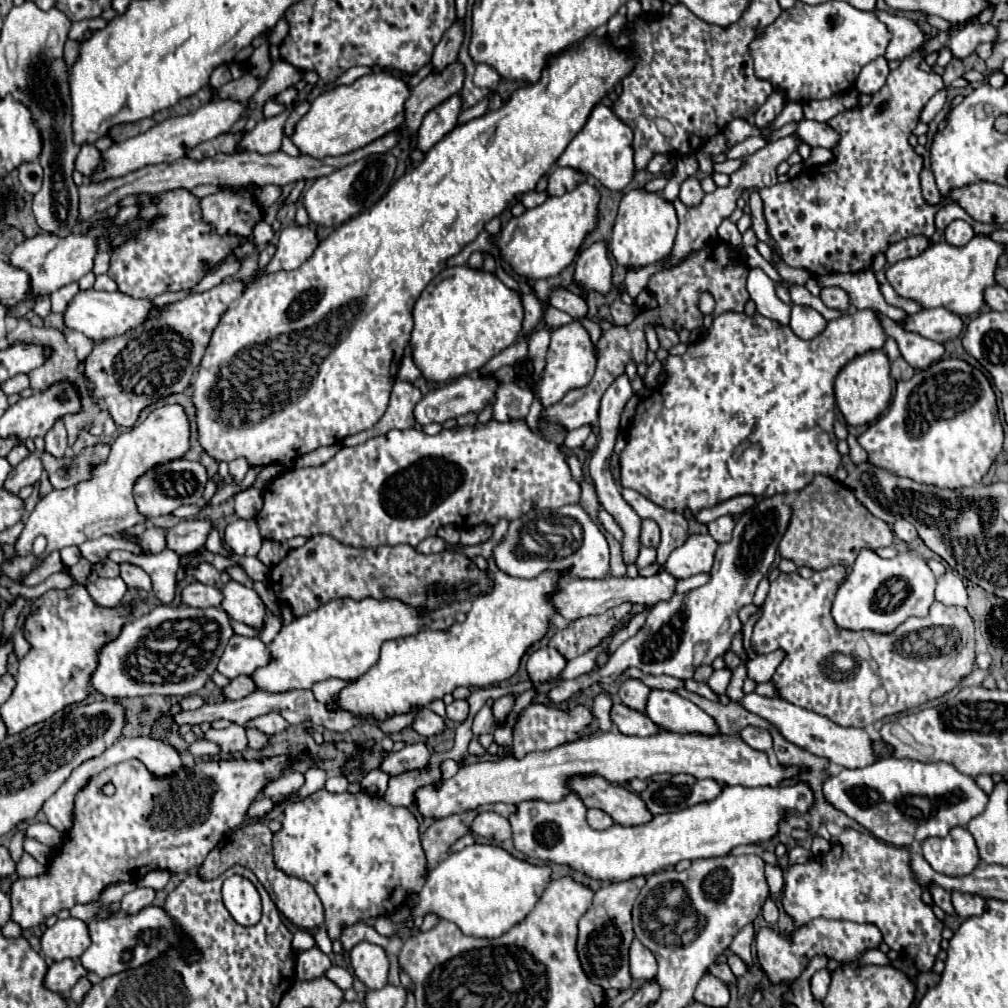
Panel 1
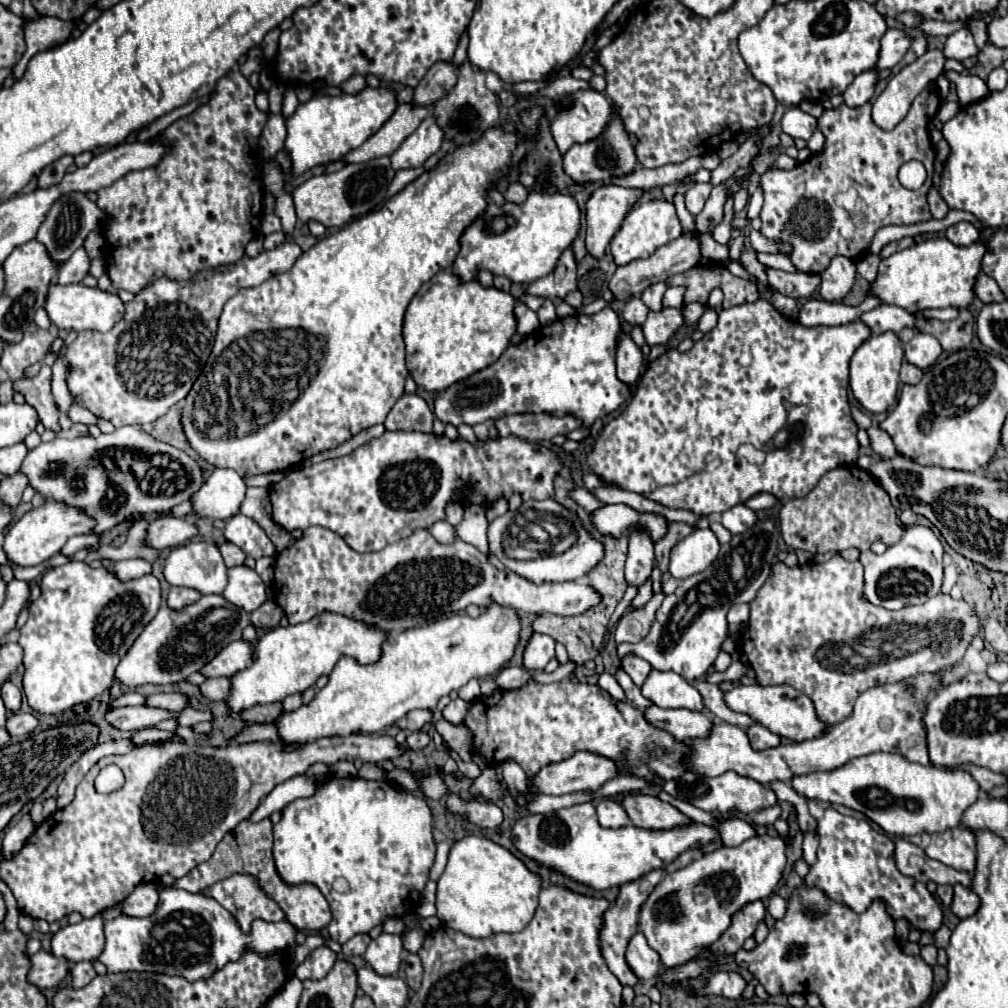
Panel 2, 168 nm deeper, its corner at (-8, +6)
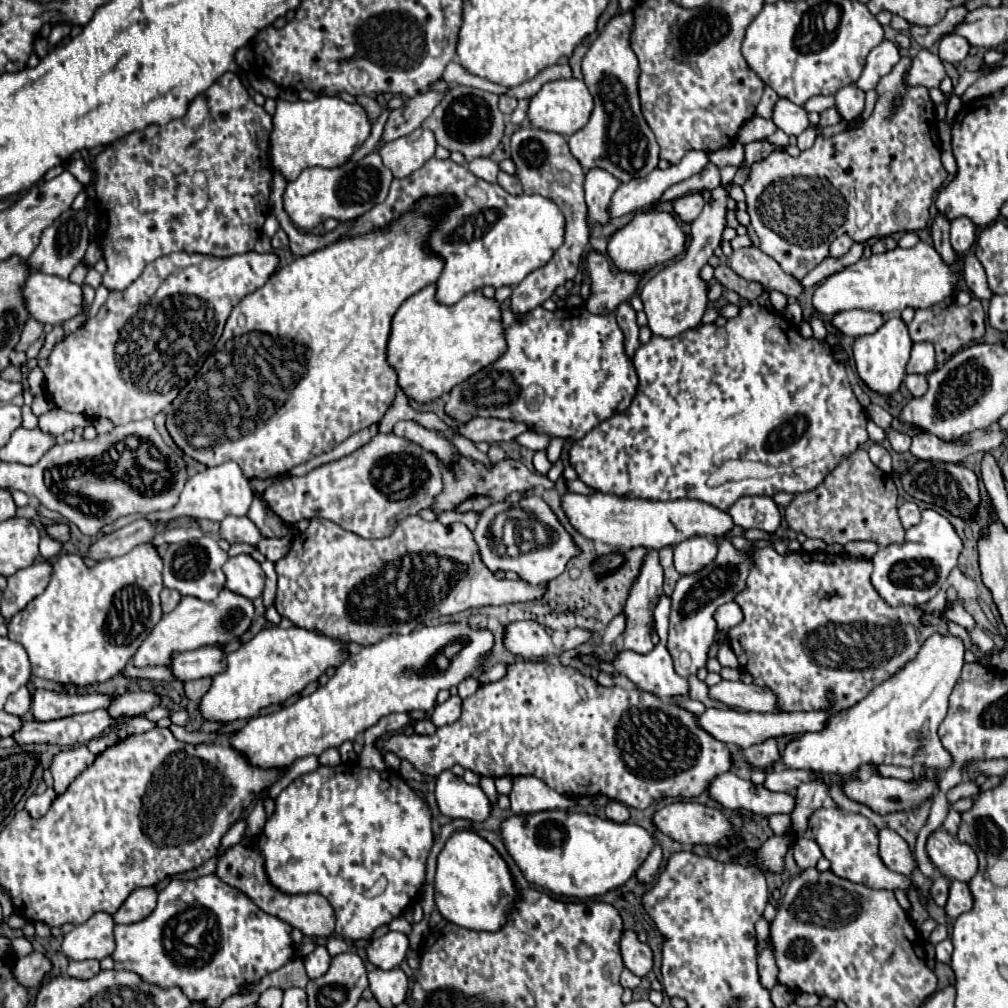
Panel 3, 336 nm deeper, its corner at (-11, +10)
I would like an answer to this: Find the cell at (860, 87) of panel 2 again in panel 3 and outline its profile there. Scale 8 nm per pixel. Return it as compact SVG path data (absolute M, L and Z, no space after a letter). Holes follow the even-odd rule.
M847 85L845 89L841 89L841 93L835 93L835 109L841 115L841 119L851 123L851 129L857 129L861 125L863 107L865 93L855 85Z

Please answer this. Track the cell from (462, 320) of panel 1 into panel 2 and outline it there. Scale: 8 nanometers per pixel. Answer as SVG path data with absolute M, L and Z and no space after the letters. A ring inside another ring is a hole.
M446 269L436 273L414 295L404 317L406 365L416 383L428 391L442 391L492 365L516 333L514 305L516 299L494 285L484 287L478 279L462 281Z

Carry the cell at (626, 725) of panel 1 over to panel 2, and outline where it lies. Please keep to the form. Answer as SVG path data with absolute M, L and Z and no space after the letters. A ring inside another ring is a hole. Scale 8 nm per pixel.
M650 705L642 709L642 715L650 725L658 729L666 729L676 739L694 739L694 737L706 737L712 729L712 719L706 713L694 713L688 709L662 709L656 705Z

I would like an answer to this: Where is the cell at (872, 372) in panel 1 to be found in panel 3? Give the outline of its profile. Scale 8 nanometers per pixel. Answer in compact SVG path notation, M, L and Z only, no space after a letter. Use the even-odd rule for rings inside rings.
M899 315L887 317L885 323L875 333L861 335L853 343L853 357L855 357L859 377L867 383L869 389L873 389L881 395L895 393L905 377L905 365L909 361L911 347L913 347L913 341L909 337L905 321Z

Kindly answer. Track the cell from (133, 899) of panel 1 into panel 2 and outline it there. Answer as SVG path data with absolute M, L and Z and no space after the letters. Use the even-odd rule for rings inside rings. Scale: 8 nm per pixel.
M138 885L124 901L122 913L130 917L148 917L154 913L156 905L158 905L158 891L150 885Z

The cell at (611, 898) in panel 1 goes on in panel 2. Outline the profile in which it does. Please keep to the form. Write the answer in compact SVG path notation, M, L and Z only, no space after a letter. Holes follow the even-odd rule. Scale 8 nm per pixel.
M656 869L646 873L642 879L624 883L618 891L616 901L610 905L610 909L604 913L604 923L600 929L600 949L602 949L602 957L608 965L608 969L616 975L616 979L622 985L630 985L634 987L638 983L638 977L634 975L634 971L628 967L626 963L626 945L630 943L630 937L634 937L634 933L638 931L638 913L640 913L640 905L646 901L646 897L650 895L650 891L656 887L656 883L662 879L664 871Z

